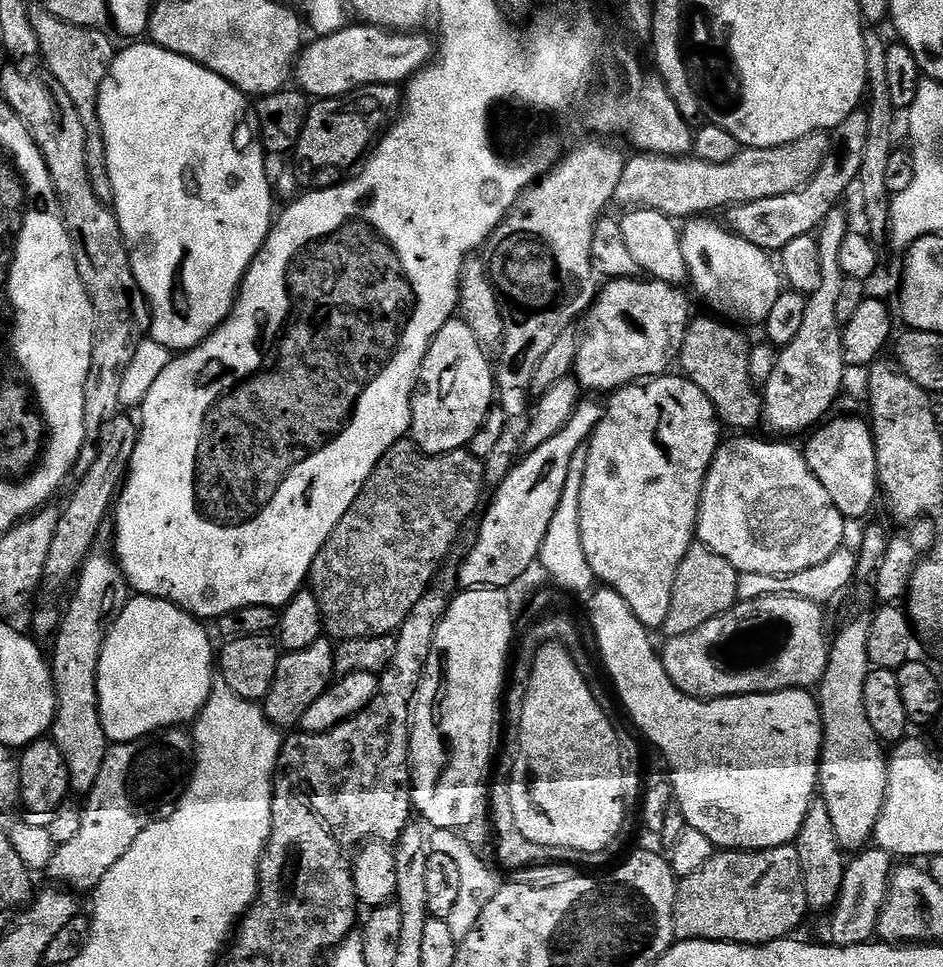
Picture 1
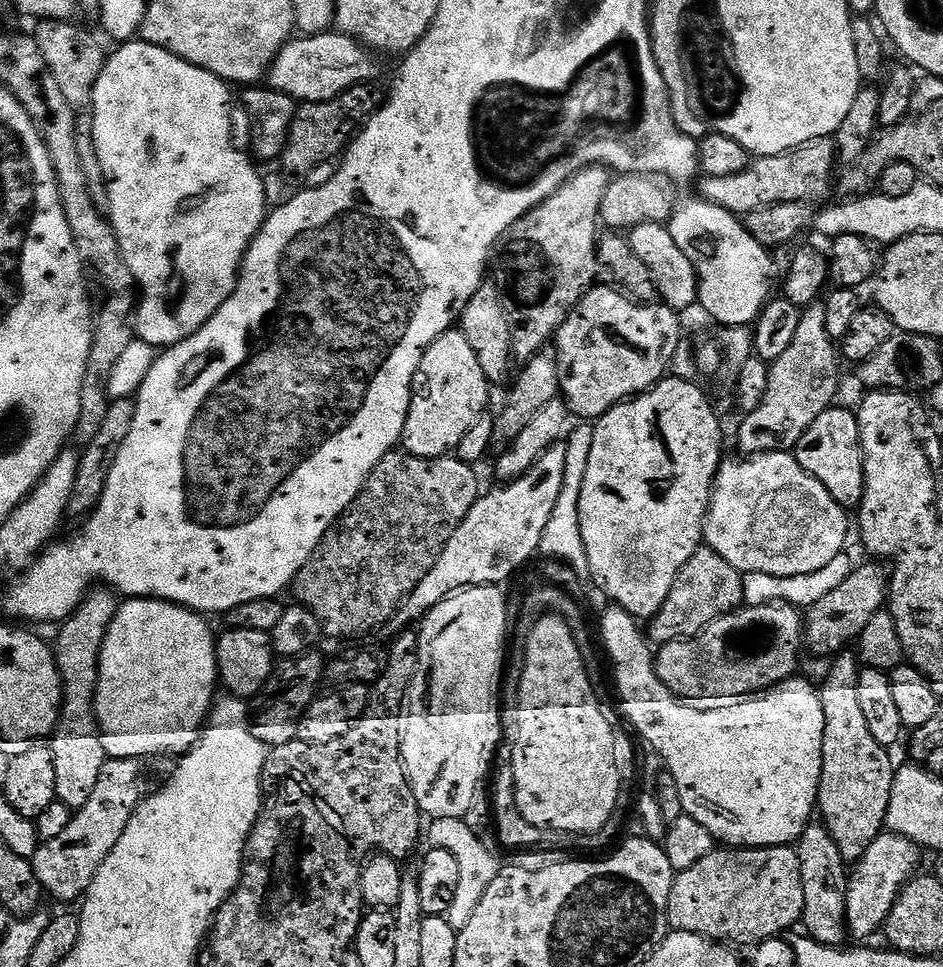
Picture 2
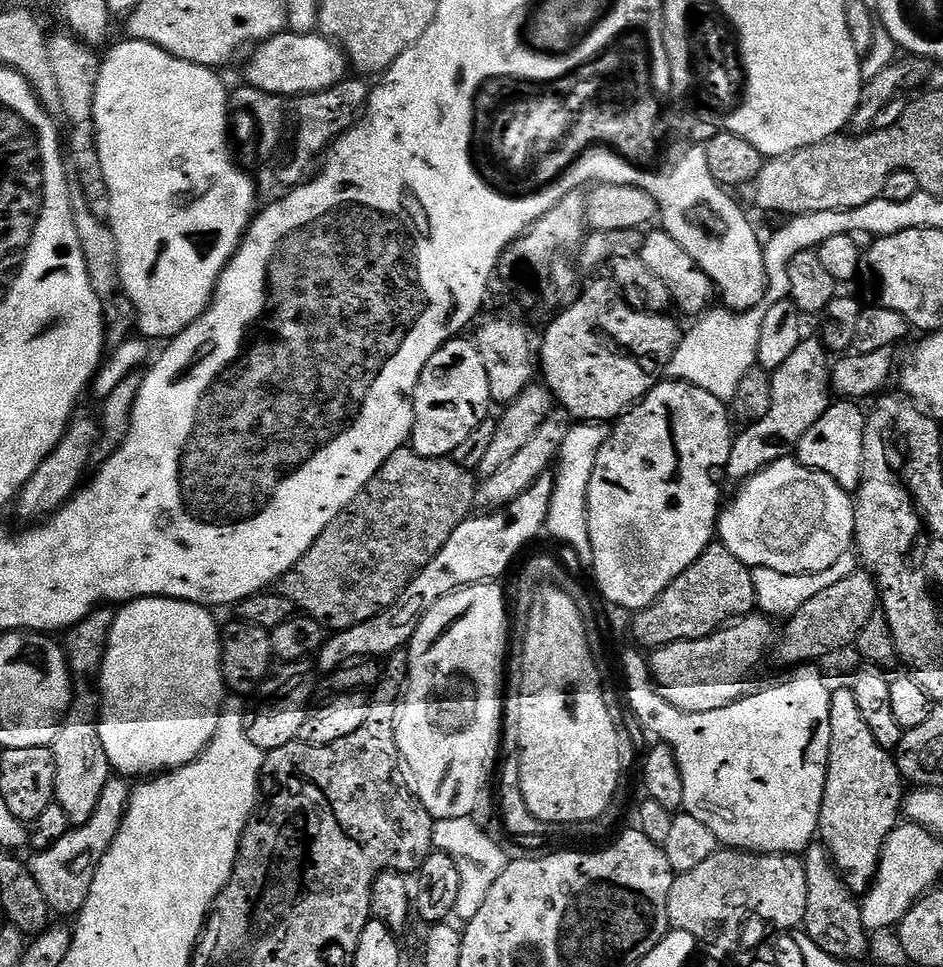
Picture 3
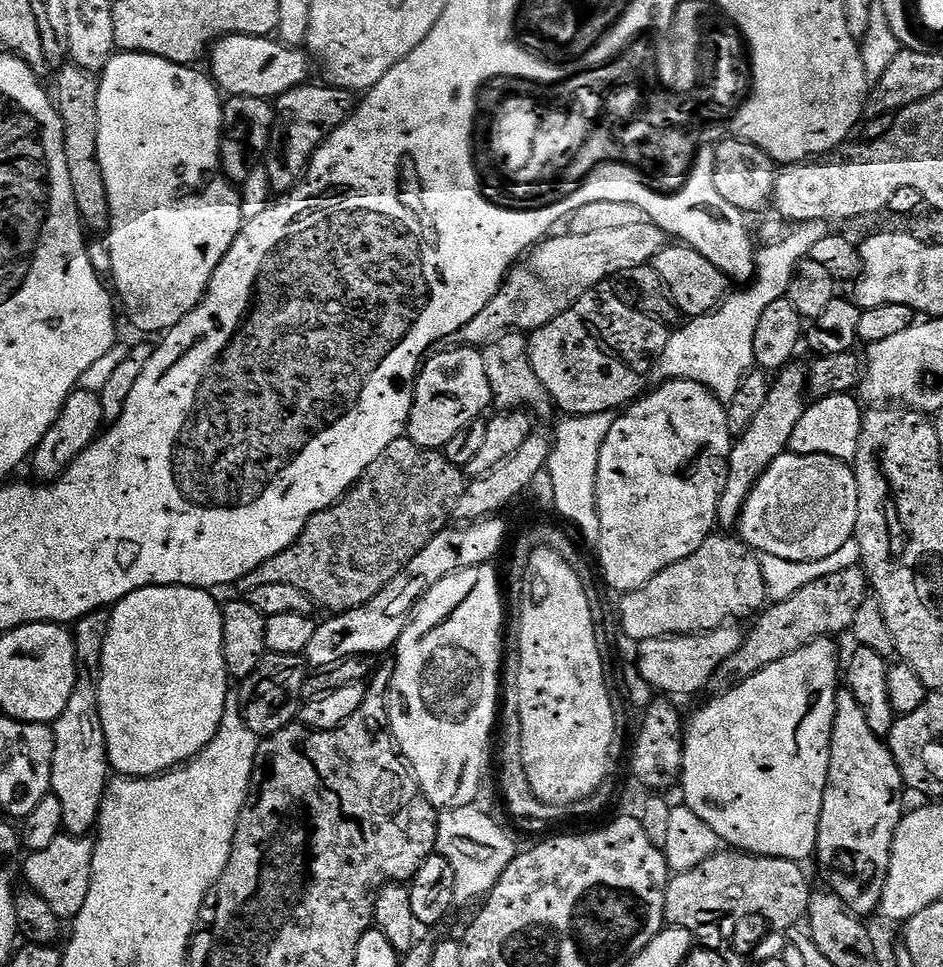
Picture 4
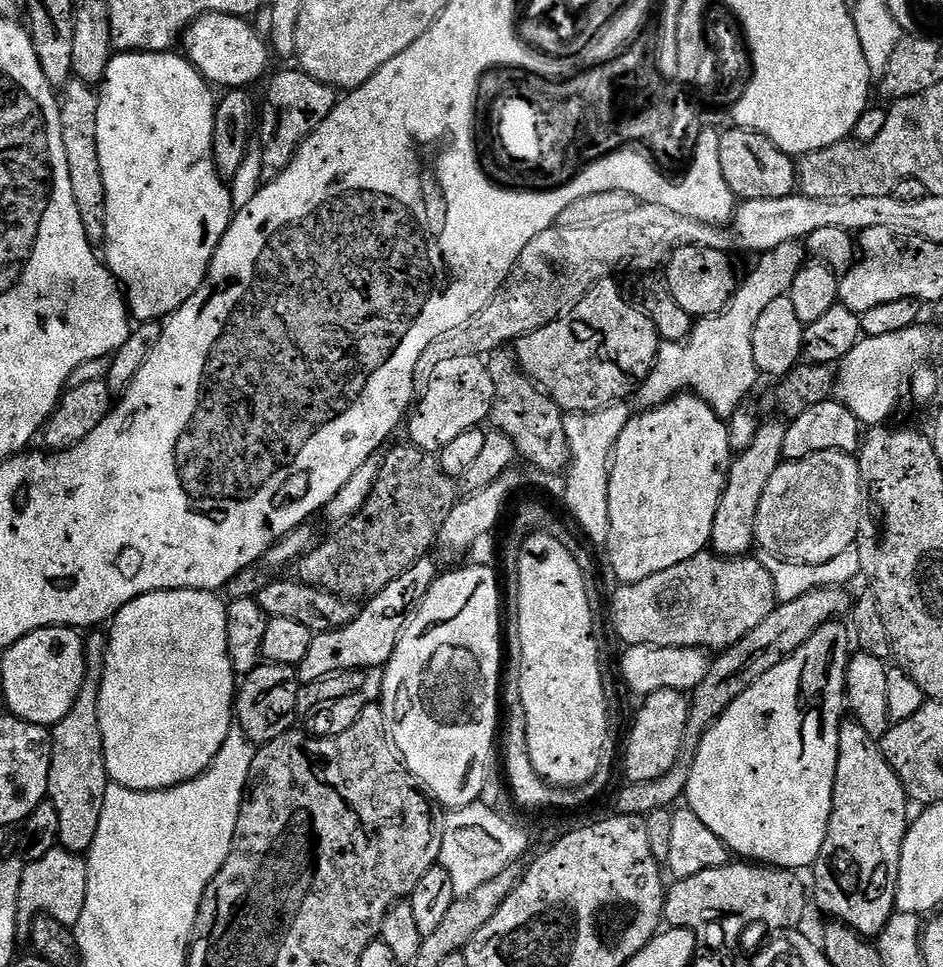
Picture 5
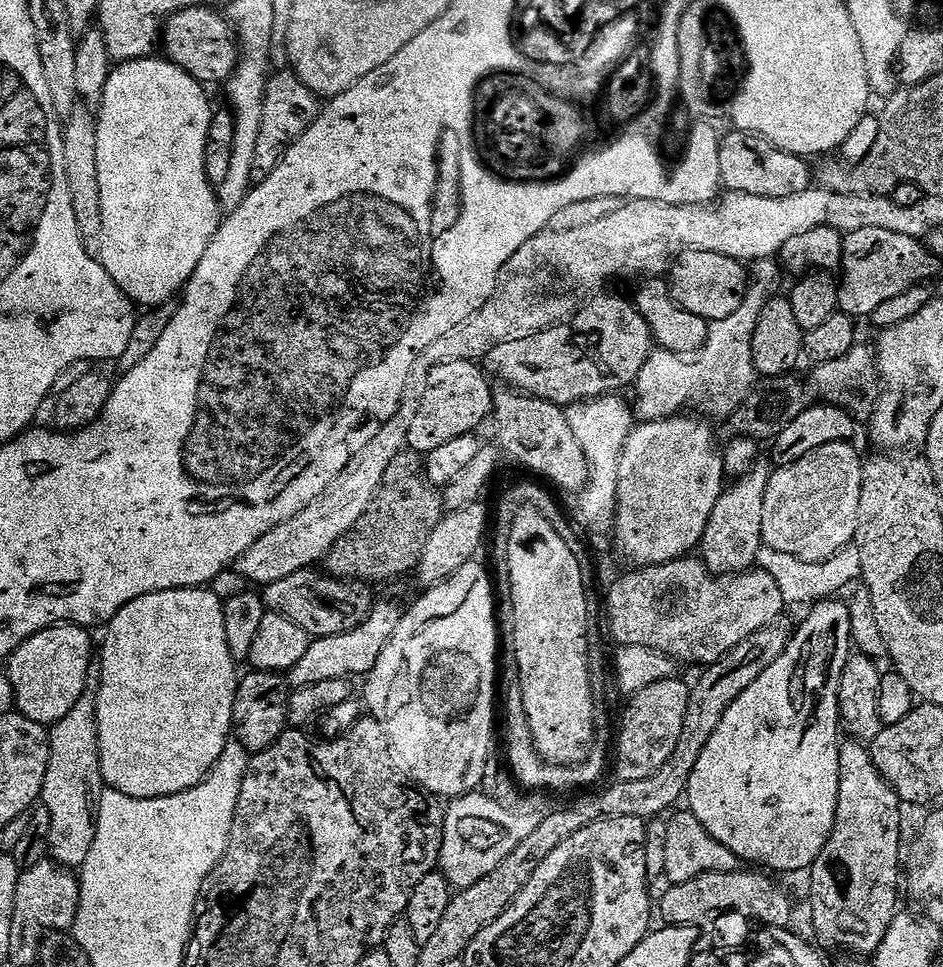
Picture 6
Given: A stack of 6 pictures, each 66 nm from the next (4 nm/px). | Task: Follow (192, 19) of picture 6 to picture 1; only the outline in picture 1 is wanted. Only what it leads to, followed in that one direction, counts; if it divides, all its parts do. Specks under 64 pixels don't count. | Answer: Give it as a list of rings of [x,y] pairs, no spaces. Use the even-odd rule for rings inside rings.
[[[356,22],[345,26],[329,36],[313,39],[313,44],[301,51],[295,65],[294,76],[300,84],[299,91],[309,98],[316,100],[329,100],[335,96],[344,96],[347,92],[355,92],[365,88],[367,84],[394,84],[403,85],[412,79],[425,64],[434,56],[434,40],[424,33],[424,30],[393,30],[381,28],[375,24]]]

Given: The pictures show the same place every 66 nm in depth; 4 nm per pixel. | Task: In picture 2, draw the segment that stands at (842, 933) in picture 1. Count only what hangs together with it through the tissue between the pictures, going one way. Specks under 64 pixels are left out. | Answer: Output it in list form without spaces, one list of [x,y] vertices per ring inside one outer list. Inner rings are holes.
[[[888,830],[868,847],[864,857],[851,869],[848,881],[848,931],[853,937],[857,936],[860,939],[857,941],[867,941],[864,940],[867,936],[872,936],[875,932],[877,935],[883,929],[885,922],[888,921],[888,916],[894,910],[896,899],[921,871],[920,855],[922,855],[922,849],[919,844]]]

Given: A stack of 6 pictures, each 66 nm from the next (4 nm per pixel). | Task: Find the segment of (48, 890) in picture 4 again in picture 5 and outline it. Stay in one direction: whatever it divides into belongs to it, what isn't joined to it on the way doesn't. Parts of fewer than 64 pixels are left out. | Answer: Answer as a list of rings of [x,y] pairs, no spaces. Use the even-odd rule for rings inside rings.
[[[57,846],[42,858],[27,861],[20,873],[20,889],[16,923],[20,926],[31,925],[38,914],[49,916],[59,924],[74,926],[82,914],[86,902],[86,878],[88,866],[83,855],[65,852]]]

